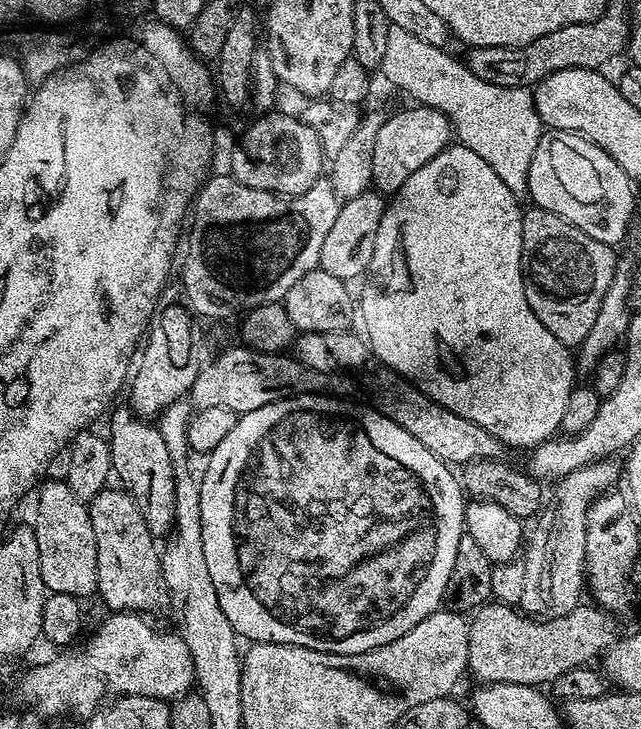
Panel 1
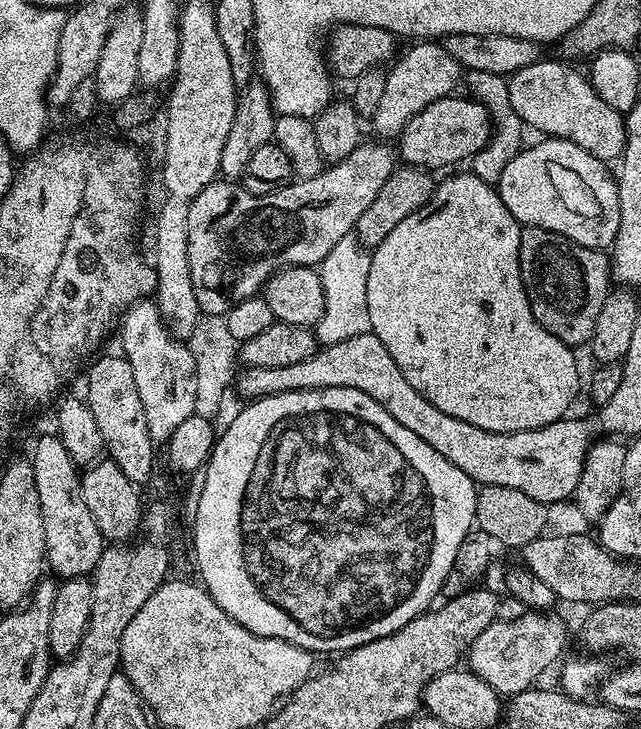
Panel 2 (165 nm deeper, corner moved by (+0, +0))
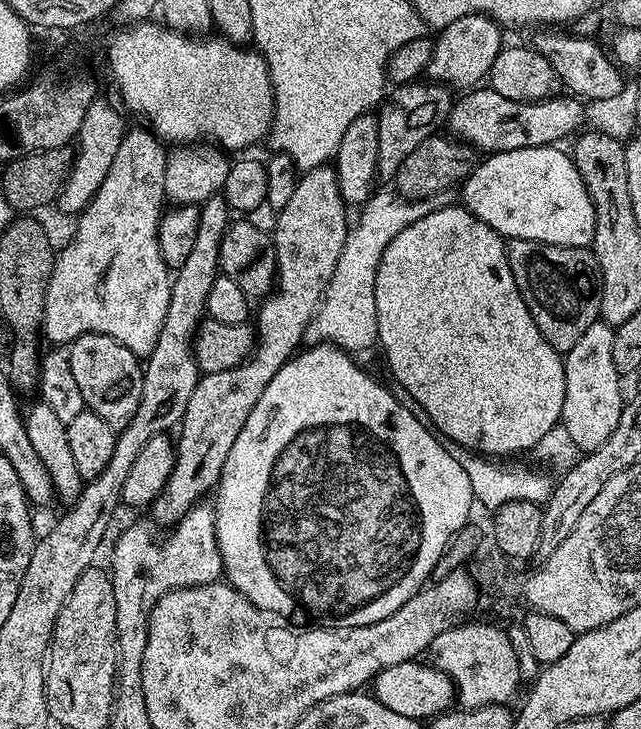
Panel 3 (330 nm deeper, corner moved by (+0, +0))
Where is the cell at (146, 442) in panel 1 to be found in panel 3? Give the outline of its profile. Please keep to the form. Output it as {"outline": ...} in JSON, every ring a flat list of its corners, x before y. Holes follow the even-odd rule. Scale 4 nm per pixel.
{"outline":[[87,332,72,341,67,349,70,362,70,374,78,382,78,390,82,390,85,409,98,418,106,421,111,428,117,430,134,418,134,410,138,410,138,402,142,402,142,378,144,370,141,357,134,355,129,348,122,346,114,338,106,334]]}

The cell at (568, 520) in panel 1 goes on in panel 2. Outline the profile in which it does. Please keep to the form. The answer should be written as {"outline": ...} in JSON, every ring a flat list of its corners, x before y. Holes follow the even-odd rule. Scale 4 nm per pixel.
{"outline":[[525,611,522,618,514,622,495,619,478,638,472,640,466,653,467,667,482,682,486,682,501,697,511,698,533,687,536,680,556,659,565,655,564,647,568,644,568,628,556,614]]}

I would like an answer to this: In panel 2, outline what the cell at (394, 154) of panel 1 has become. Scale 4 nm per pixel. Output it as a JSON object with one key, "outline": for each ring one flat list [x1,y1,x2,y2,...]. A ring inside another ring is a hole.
{"outline":[[460,95,438,98,438,102,430,102,426,110,410,118,398,137,398,156,405,165,429,170,448,168,463,160,464,163,471,161,472,156,487,146,493,131,491,114,479,100]]}

